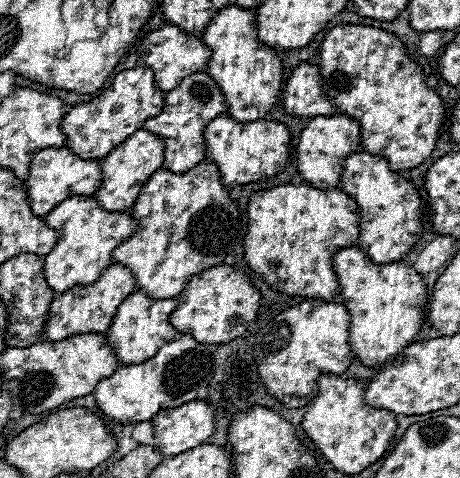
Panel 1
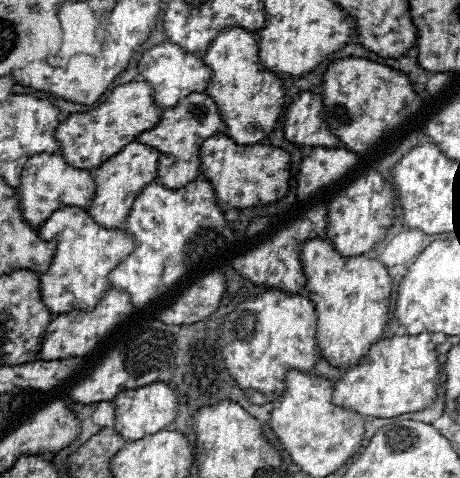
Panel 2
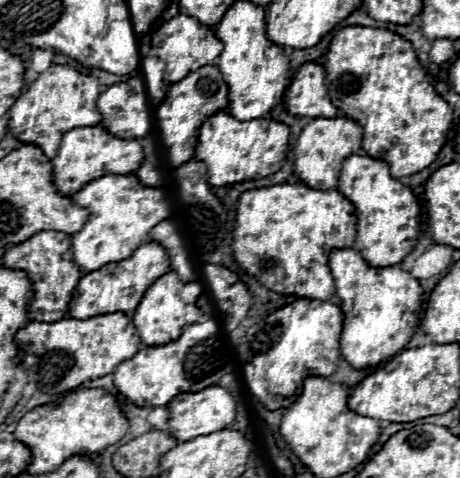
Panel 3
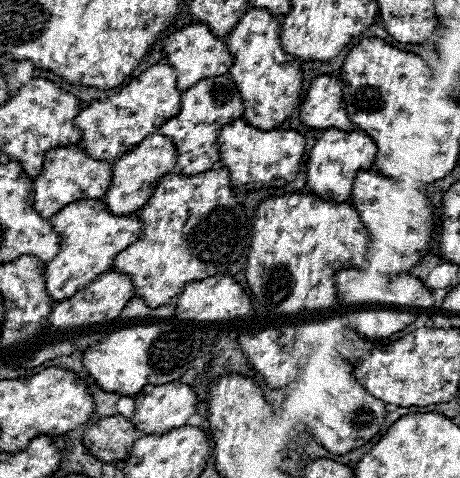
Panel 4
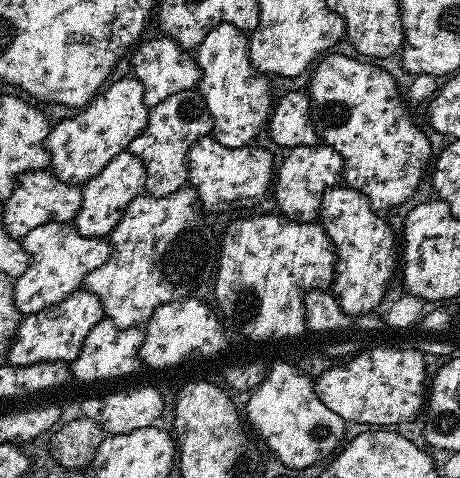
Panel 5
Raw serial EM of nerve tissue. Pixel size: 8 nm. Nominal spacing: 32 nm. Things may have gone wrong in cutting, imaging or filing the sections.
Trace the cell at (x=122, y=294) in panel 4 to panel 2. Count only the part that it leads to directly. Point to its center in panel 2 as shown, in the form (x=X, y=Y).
(x=80, y=334)

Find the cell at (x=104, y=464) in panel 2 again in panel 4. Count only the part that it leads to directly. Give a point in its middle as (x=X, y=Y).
(x=110, y=443)

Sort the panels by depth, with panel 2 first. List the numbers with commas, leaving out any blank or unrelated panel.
2, 1, 3, 5, 4

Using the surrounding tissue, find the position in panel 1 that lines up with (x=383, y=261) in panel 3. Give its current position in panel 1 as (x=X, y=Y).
(x=383, y=256)

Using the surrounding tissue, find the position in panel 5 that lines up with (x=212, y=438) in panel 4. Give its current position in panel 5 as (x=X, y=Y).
(x=176, y=441)

